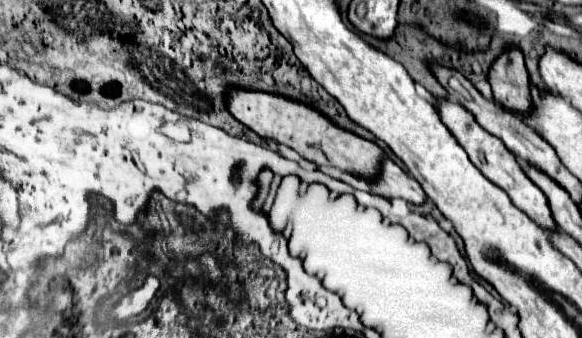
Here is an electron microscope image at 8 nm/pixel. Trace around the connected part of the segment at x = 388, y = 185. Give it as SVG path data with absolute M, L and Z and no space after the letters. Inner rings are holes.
M388 159L386 165L382 165L382 181L374 181L374 185L368 183L368 187L378 195L402 197L416 205L424 203L424 199L426 199L420 183L414 177L410 177L408 173L404 173L392 159Z

